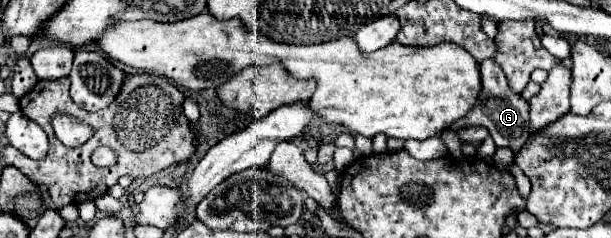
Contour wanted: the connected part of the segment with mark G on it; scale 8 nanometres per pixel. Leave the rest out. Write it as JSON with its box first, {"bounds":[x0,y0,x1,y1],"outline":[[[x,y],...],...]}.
{"bounds":[449,59,531,149],"outline":[[[493,59],[481,63],[479,69],[481,69],[481,93],[477,97],[477,103],[473,105],[473,109],[467,115],[463,115],[461,119],[451,123],[449,129],[459,131],[463,127],[481,125],[481,127],[489,129],[497,147],[509,147],[509,149],[521,147],[529,139],[529,133],[531,133],[531,129],[529,129],[529,103],[521,95],[509,91],[505,73],[497,67],[497,63]]]}

